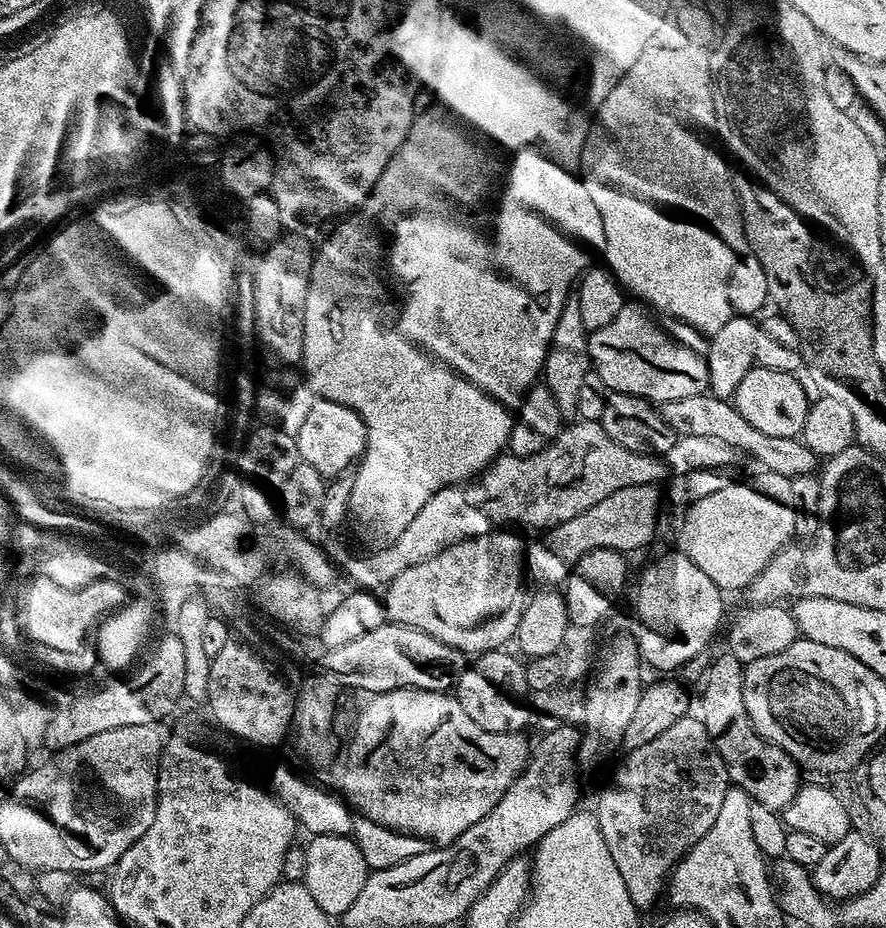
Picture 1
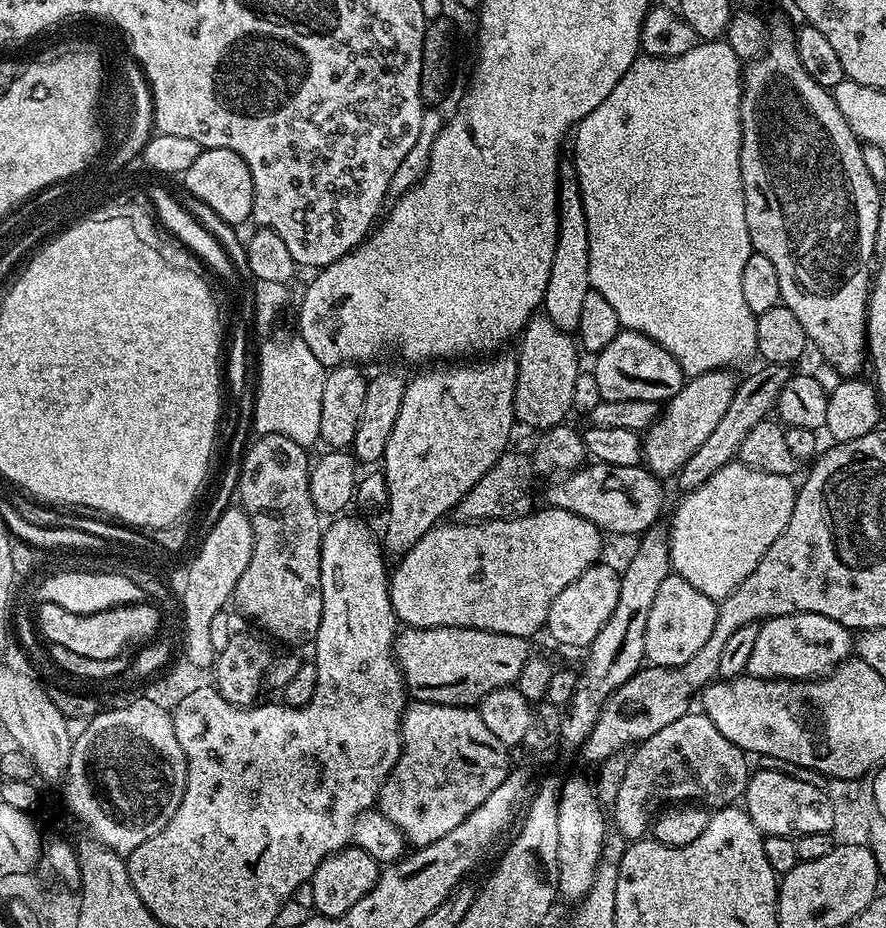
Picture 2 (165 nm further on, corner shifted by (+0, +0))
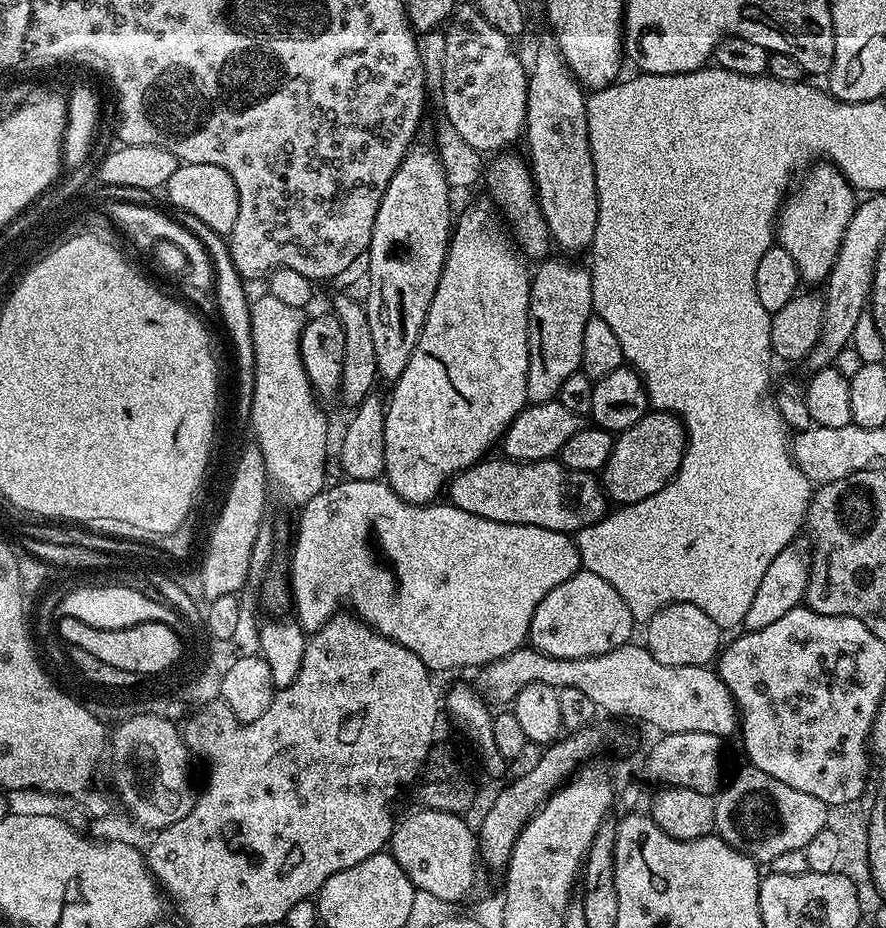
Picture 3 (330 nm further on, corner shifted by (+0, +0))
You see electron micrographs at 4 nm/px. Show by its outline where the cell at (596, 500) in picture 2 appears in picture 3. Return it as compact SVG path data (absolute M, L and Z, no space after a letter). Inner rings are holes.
M485 458L453 476L446 489L447 499L466 514L522 526L542 526L575 534L598 522L610 508L601 481L593 473L570 470L559 459L510 460Z

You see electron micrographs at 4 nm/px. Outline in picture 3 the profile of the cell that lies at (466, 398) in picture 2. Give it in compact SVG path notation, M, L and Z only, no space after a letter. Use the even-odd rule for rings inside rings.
M476 204L464 213L459 213L455 221L452 238L448 241L448 257L444 260L444 269L438 278L438 290L434 294L434 302L430 302L430 310L426 314L426 322L422 326L422 334L410 354L410 362L406 362L406 370L391 385L392 397L387 397L384 410L386 422L386 466L383 479L406 502L411 504L430 504L436 496L445 491L449 480L457 476L462 470L480 463L489 455L492 447L497 447L504 431L512 425L514 418L529 403L526 394L526 374L528 373L528 303L530 302L529 261L522 255L519 247L510 239L509 233L502 227L502 220L491 207L483 208Z

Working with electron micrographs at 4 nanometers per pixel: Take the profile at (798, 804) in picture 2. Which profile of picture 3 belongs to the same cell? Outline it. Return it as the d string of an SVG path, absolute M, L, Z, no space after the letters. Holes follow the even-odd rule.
M744 766L729 784L727 781L721 787L715 804L715 835L757 862L770 862L778 854L804 848L818 830L828 826L829 805L751 766Z

